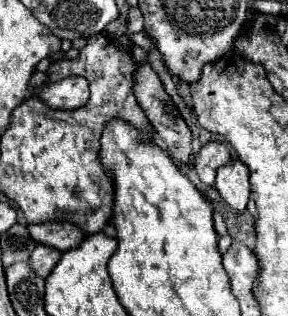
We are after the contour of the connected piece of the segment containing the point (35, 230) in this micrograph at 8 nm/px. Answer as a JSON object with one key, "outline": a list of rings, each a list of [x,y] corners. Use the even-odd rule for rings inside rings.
{"outline":[[[43,223],[43,225],[29,225],[27,229],[35,243],[53,247],[57,251],[73,249],[85,239],[83,231],[71,223]]]}

